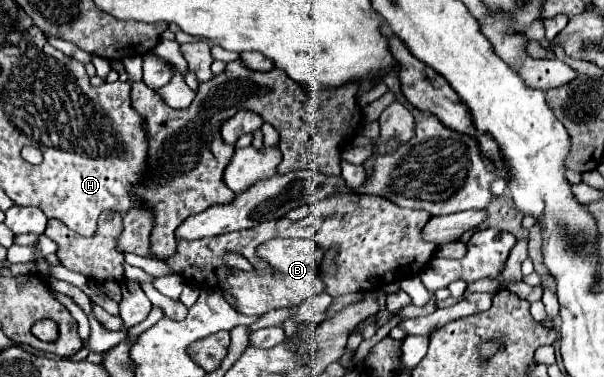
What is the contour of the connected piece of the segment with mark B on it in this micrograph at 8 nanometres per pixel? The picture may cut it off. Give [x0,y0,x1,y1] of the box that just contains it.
[225,238,323,316]

